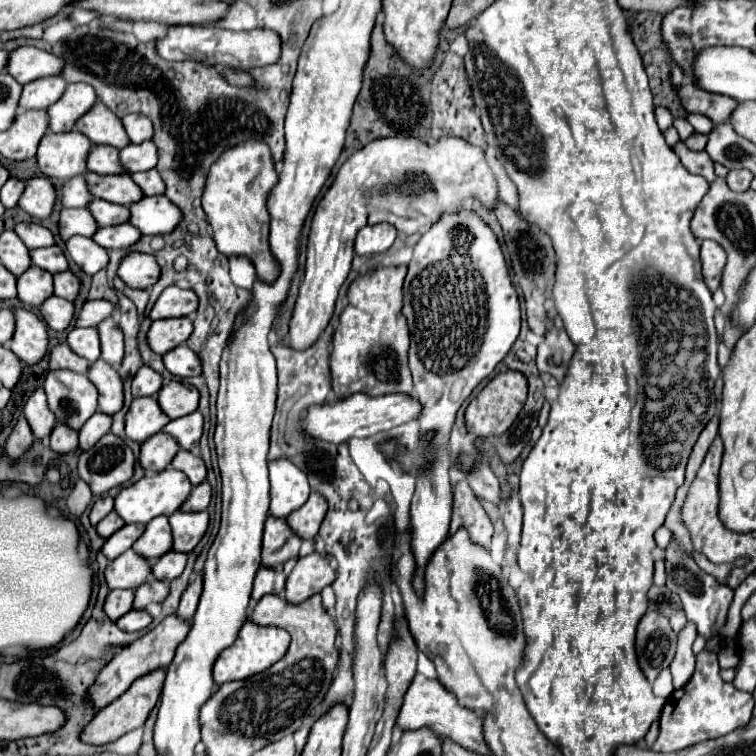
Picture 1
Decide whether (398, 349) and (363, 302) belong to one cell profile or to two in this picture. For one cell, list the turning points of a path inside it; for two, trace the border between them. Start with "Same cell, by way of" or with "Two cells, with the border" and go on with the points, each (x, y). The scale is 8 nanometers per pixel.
Same cell, by way of (398, 345), (396, 329), (392, 319)

